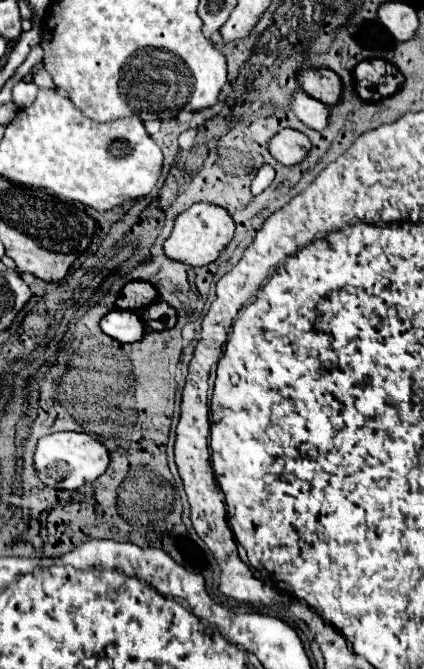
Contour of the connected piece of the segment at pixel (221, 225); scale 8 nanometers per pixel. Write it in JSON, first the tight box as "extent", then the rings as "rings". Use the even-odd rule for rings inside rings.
{"extent":[164,202,236,266],"rings":[[[198,202],[176,218],[174,230],[164,244],[166,256],[172,260],[190,264],[190,266],[212,264],[220,256],[220,252],[230,244],[230,240],[234,238],[234,228],[236,228],[234,220],[230,218],[230,214],[224,208],[208,204],[208,202]]]}

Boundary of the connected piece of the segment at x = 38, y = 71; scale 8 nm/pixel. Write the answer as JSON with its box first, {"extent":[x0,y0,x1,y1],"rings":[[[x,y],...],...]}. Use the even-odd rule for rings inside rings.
{"extent":[32,64,56,86],"rings":[[[36,64],[36,66],[32,68],[32,72],[34,72],[34,84],[36,84],[36,86],[56,86],[56,84],[52,84],[52,78],[50,78],[50,74],[42,68],[42,64]]]}

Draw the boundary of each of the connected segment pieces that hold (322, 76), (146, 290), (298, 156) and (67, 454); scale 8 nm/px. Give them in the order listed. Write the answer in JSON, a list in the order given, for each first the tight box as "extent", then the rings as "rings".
[{"extent":[298,70,342,106],"rings":[[[302,70],[298,74],[298,82],[304,92],[326,106],[334,106],[338,104],[338,100],[342,100],[342,80],[332,70]]]},{"extent":[118,282,158,310],"rings":[[[128,282],[124,286],[124,294],[118,298],[118,308],[122,310],[140,310],[146,308],[150,302],[156,302],[158,290],[148,282]]]},{"extent":[268,128,312,166],"rings":[[[286,128],[270,140],[268,150],[280,164],[296,166],[308,156],[308,152],[312,150],[312,144],[302,132]]]},{"extent":[34,432,110,490],"rings":[[[54,432],[38,442],[34,462],[38,478],[46,486],[60,490],[76,490],[84,484],[94,482],[102,476],[102,472],[106,472],[110,464],[110,452],[100,440],[92,438],[86,432]]]}]

